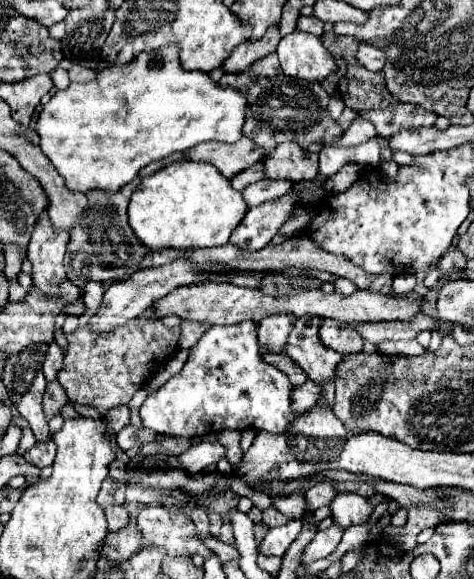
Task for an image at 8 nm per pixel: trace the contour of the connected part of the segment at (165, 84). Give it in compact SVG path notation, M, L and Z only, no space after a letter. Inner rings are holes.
M162 46L152 54L138 54L128 64L114 64L98 72L92 82L72 82L66 90L58 90L38 116L40 148L64 176L66 186L86 194L90 188L116 192L128 184L140 168L162 160L174 152L184 152L196 144L218 140L238 142L246 120L246 96L234 88L222 88L208 72L186 72L178 58L178 46Z

